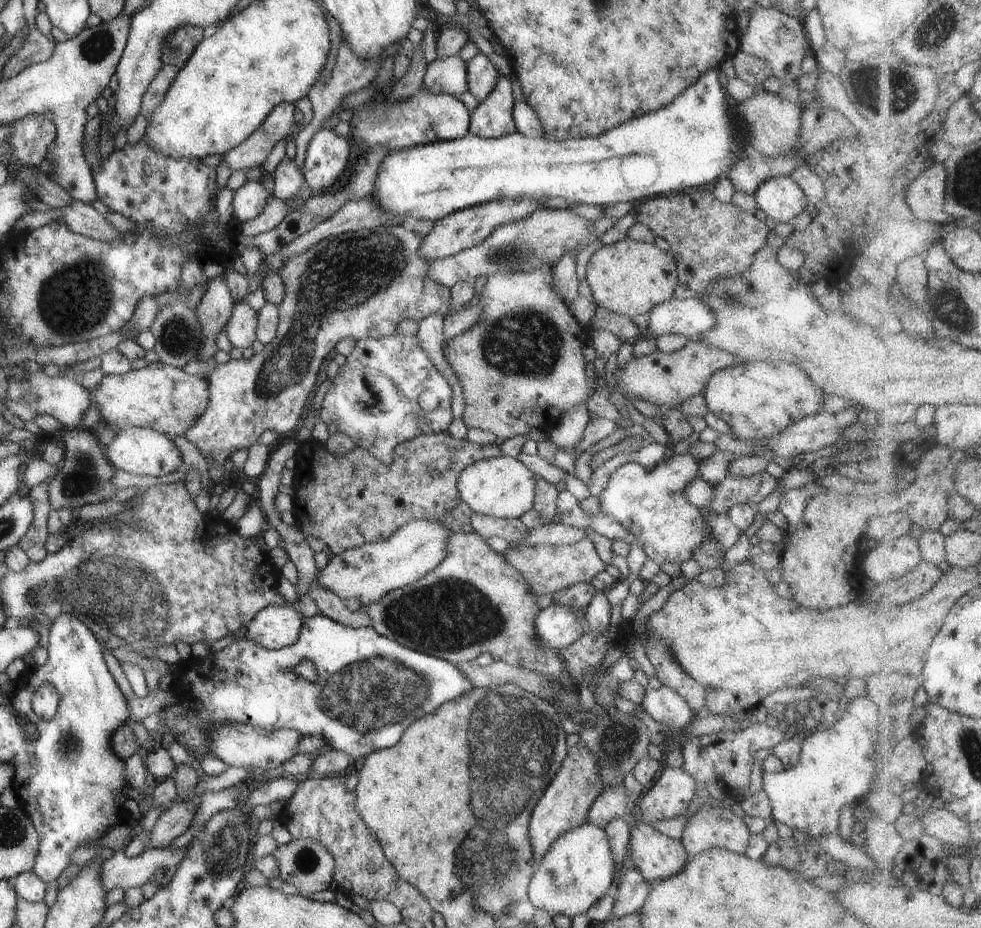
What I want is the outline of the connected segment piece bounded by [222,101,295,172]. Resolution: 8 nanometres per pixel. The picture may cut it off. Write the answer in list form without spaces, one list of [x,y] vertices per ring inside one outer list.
[[[283,101],[275,105],[247,138],[222,154],[222,161],[229,165],[232,172],[261,166],[271,148],[281,138],[288,139],[294,123],[292,117],[294,107],[294,103]]]

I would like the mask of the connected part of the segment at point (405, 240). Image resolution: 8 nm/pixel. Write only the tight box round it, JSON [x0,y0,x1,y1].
[184,224,450,466]

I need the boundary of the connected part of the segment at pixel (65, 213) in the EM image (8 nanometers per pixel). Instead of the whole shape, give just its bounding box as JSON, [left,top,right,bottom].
[56,201,123,241]

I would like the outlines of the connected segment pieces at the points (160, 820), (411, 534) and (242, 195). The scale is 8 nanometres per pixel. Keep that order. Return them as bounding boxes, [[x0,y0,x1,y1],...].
[[145,801,199,848],[316,519,454,609],[231,179,272,223]]

